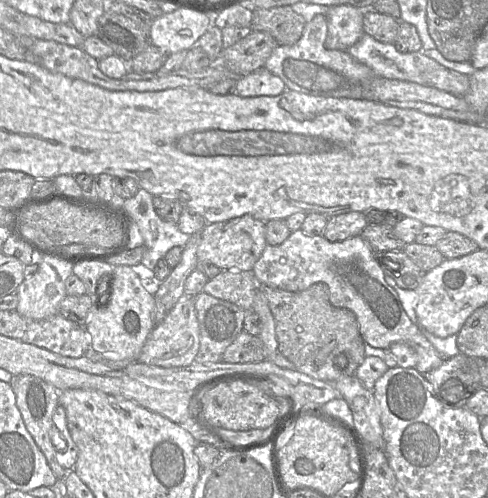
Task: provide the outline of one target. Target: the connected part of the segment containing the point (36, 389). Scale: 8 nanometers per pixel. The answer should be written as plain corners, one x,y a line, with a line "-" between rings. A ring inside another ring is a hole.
26,374
13,375
9,384
15,394
16,405
21,413
28,432
46,457
46,460
56,478
59,481
64,482
66,470
57,462
57,450
53,446
50,438
53,425
53,414
56,407
59,405
59,392
52,385
43,380

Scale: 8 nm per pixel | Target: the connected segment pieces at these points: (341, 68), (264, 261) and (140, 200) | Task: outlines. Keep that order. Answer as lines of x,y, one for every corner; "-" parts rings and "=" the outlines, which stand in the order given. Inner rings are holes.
317,14
306,22
301,38
293,45
278,45
273,51
264,68
278,76
284,82
286,89
294,90
312,96
364,99
364,91
369,88
376,75
368,66
353,58
346,50
328,49
325,45
328,33
326,15
=
301,230
291,232
290,236
282,244
277,246
267,244
261,257
255,263
252,273
257,285
265,284
291,292
303,291
315,283
326,284
329,302
333,306
348,309
354,314
365,344
382,349
388,349
390,345
397,342
409,345
417,353
415,369
423,375
437,368
445,359
423,335
420,328
409,318
398,294
387,283
376,253
361,236
331,242
323,236
308,236
=
140,188
135,196
124,201
124,208
129,220
135,222
140,229
146,248
141,263
149,270
153,271
158,261
163,259
171,248
184,247
191,237
189,234
180,231
177,224
164,221
156,213
153,205
153,195
143,188

